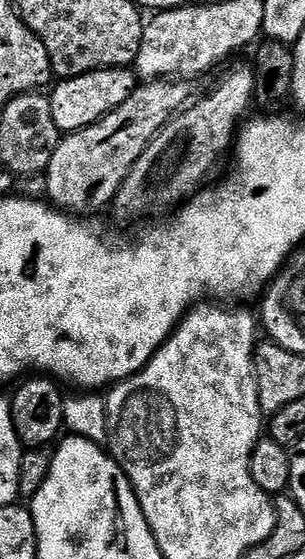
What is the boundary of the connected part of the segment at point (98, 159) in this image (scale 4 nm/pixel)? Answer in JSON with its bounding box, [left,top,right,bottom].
[44,79,194,215]

